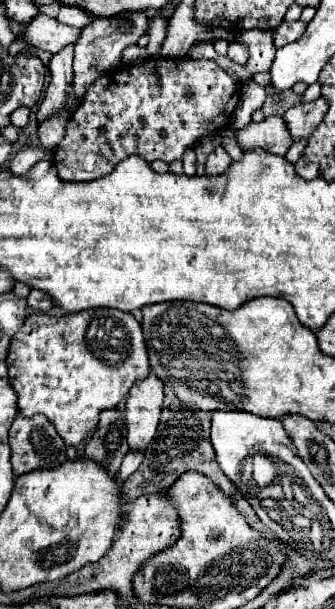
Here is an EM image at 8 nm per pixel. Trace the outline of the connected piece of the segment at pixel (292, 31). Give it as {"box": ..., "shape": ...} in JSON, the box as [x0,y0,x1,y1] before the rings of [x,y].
{"box":[273,21,305,47],"shape":[[[301,21],[281,23],[277,27],[277,33],[273,35],[273,43],[275,43],[275,47],[283,47],[283,45],[287,45],[291,41],[297,41],[303,33],[305,33],[305,23],[301,23]]]}

